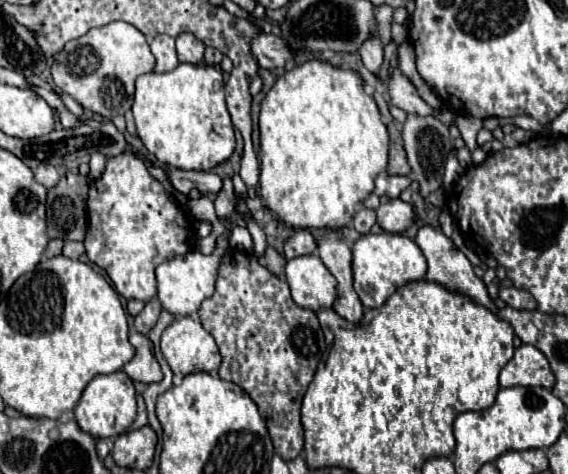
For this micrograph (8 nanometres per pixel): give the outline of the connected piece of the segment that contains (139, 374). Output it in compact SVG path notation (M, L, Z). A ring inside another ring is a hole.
M130 333L130 343L136 349L136 355L132 361L128 361L124 365L124 373L132 379L132 381L140 381L140 383L158 383L162 379L162 371L160 365L152 353L152 343L146 335L140 333Z

